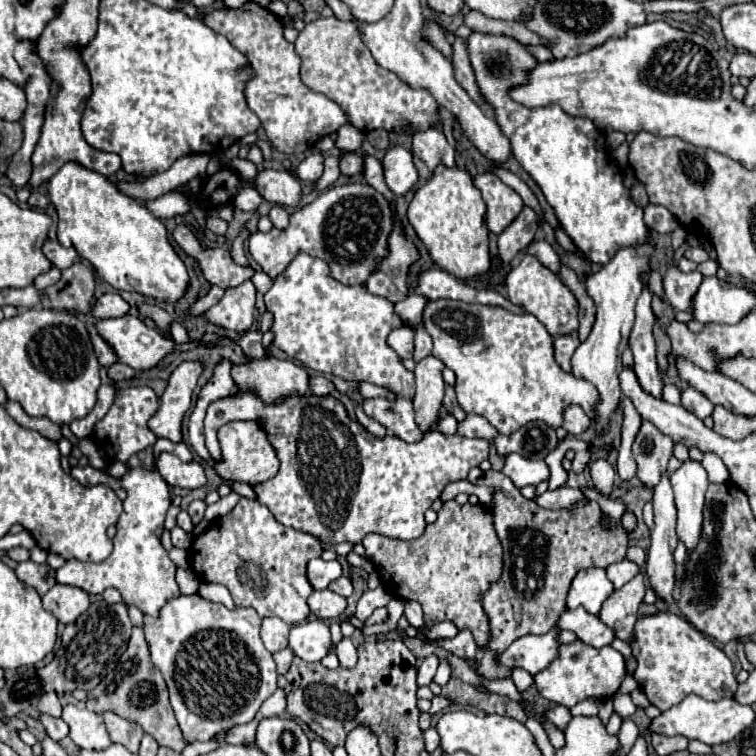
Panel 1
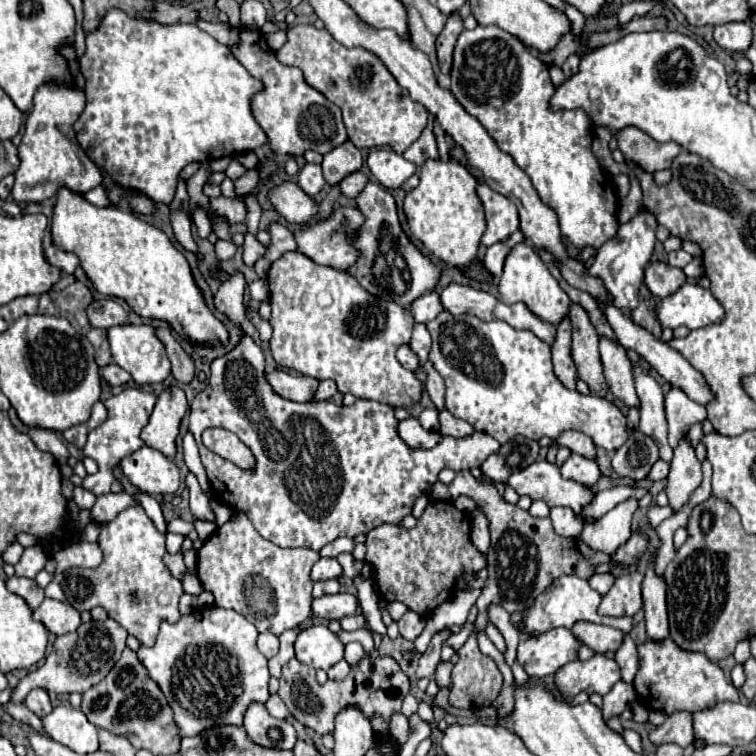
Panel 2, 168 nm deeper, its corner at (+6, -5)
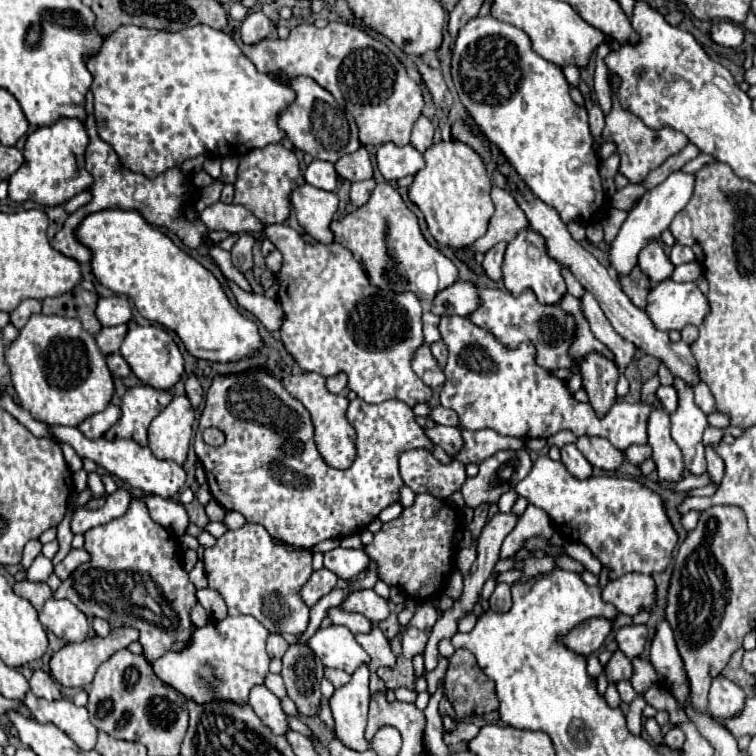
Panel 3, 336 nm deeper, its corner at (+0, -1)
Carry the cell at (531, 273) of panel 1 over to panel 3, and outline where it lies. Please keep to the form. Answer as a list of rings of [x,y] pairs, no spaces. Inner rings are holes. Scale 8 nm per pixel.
[[[521,229],[513,241],[509,241],[503,261],[503,283],[513,293],[519,295],[525,287],[531,287],[537,299],[545,305],[555,305],[565,295],[565,281],[561,277],[561,265],[549,257],[545,239],[531,229]]]

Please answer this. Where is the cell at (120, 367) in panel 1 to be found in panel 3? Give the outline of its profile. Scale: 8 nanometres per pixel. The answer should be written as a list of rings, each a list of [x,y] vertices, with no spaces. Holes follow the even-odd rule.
[[[113,353],[113,355],[109,355],[109,357],[107,357],[107,365],[109,365],[111,373],[117,375],[117,377],[127,377],[127,375],[131,373],[131,369],[129,369],[127,361],[121,357],[121,353]]]

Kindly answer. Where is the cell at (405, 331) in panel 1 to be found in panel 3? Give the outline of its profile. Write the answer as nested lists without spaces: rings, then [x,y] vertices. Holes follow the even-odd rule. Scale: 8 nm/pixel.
[[[429,345],[419,347],[419,351],[413,357],[413,371],[421,377],[421,381],[429,387],[437,387],[445,383],[443,369],[437,365],[437,359],[431,355]]]

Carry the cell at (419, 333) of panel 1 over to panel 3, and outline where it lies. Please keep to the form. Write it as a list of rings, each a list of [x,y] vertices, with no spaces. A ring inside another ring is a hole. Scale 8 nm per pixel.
[[[431,311],[423,313],[423,333],[425,333],[425,343],[427,345],[441,339],[441,335],[439,335],[439,317],[433,315]]]

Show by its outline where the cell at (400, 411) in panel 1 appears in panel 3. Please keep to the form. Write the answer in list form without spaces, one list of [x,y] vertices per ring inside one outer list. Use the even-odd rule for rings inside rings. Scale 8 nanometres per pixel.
[[[437,425],[433,429],[425,429],[425,433],[449,457],[457,455],[457,451],[461,451],[461,447],[463,447],[463,439],[461,439],[461,429],[459,427],[443,427],[443,425]]]

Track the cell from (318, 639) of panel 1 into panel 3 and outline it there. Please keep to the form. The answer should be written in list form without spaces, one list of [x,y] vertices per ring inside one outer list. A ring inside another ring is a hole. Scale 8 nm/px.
[[[331,625],[327,629],[319,629],[307,641],[307,645],[323,661],[325,667],[343,669],[345,673],[353,673],[357,667],[369,665],[371,661],[347,627]]]

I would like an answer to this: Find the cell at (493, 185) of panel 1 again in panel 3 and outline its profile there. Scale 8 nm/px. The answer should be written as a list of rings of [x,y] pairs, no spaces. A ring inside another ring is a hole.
[[[493,187],[491,199],[495,203],[495,213],[489,221],[487,233],[473,243],[473,251],[477,253],[487,253],[493,245],[501,241],[509,243],[517,235],[517,231],[529,227],[529,221],[523,209],[517,205],[515,197],[509,191],[501,187]]]

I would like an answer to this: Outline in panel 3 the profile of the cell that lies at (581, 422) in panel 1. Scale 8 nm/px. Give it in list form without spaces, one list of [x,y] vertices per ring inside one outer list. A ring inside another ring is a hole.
[[[579,437],[577,449],[585,455],[585,459],[603,471],[615,471],[623,463],[623,453],[615,449],[607,439],[601,437]]]

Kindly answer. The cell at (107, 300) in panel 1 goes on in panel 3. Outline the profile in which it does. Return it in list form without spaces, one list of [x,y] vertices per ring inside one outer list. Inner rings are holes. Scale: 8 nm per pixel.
[[[125,295],[101,297],[97,303],[97,319],[103,327],[113,327],[131,321],[131,307]]]

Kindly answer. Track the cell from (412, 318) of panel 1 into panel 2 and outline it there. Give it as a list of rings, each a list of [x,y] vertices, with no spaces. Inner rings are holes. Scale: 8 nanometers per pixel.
[[[425,293],[409,305],[409,313],[413,315],[415,323],[429,323],[441,311],[443,311],[443,305],[441,305],[437,293]]]

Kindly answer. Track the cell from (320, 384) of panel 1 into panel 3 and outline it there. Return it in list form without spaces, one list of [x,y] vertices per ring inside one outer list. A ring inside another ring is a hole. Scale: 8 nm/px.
[[[337,373],[337,375],[327,379],[327,389],[331,393],[341,393],[345,387],[347,387],[347,375],[345,373]]]

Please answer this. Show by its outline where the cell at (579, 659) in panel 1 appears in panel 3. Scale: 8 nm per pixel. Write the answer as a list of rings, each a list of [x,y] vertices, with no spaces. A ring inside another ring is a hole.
[[[615,651],[613,657],[609,659],[609,663],[605,665],[605,673],[607,673],[607,679],[611,683],[619,683],[623,679],[631,679],[633,663],[625,657],[623,651]]]

